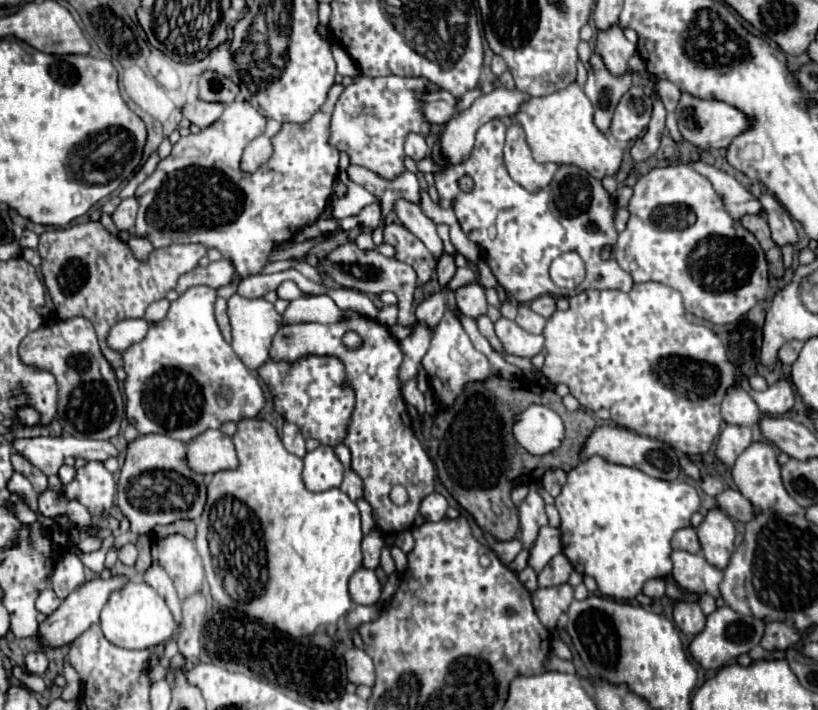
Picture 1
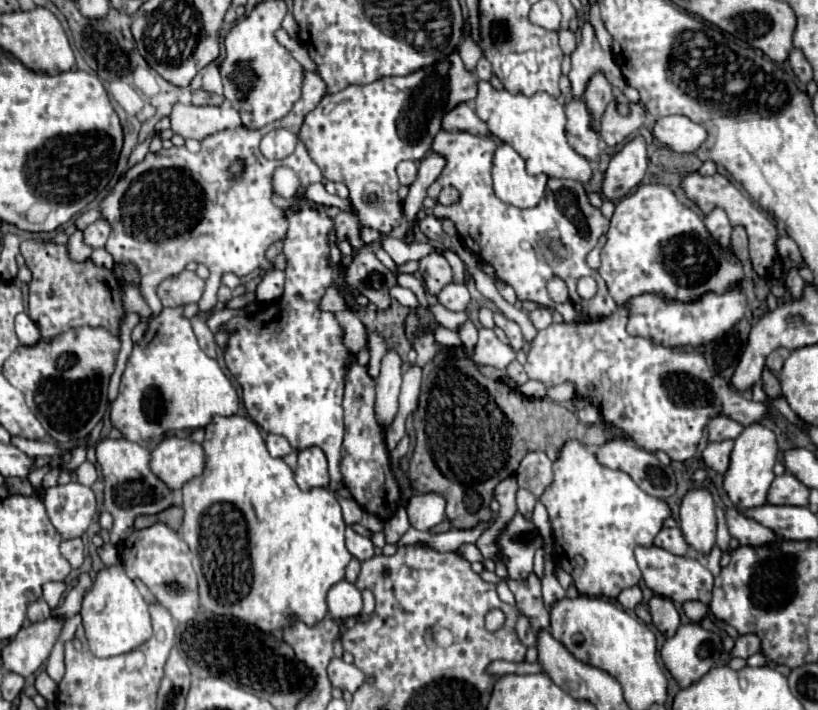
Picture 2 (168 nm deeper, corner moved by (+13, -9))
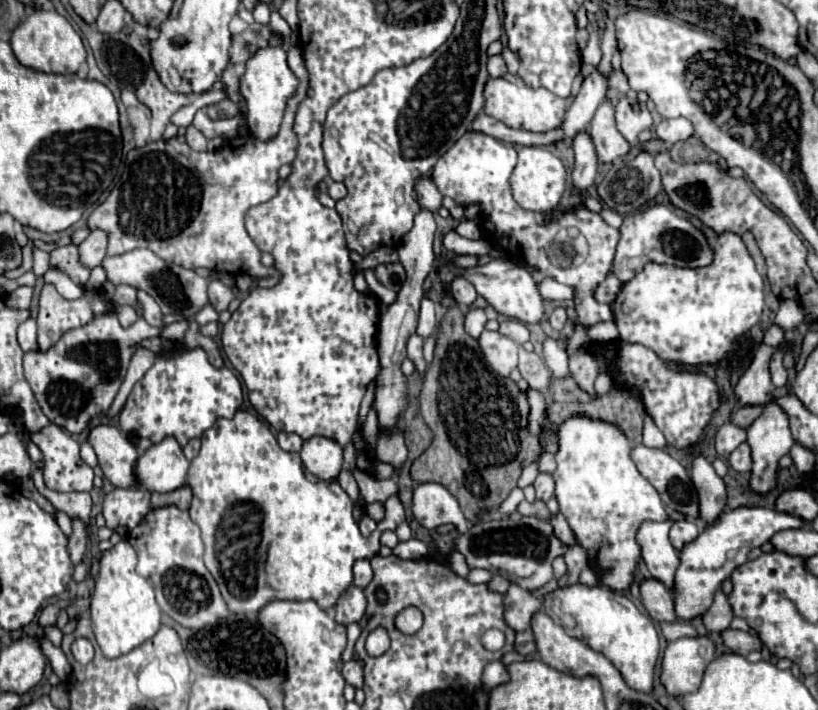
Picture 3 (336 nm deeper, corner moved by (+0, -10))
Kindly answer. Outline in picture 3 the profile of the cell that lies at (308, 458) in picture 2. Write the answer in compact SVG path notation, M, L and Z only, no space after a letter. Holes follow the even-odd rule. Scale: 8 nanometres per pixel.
M315 436L303 444L301 460L317 478L333 480L343 468L343 448L335 440Z

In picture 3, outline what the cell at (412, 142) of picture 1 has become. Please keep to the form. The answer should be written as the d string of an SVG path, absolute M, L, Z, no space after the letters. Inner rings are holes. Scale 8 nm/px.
M419 176L415 180L415 192L417 192L417 200L419 200L421 208L427 208L431 212L437 212L441 208L443 196L429 176Z

